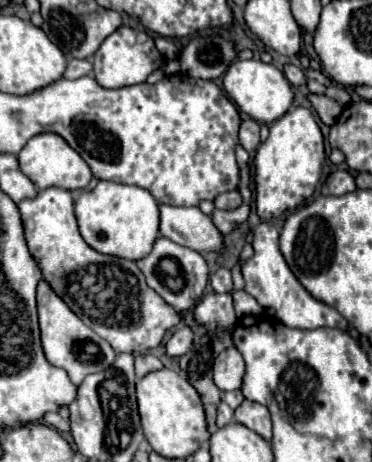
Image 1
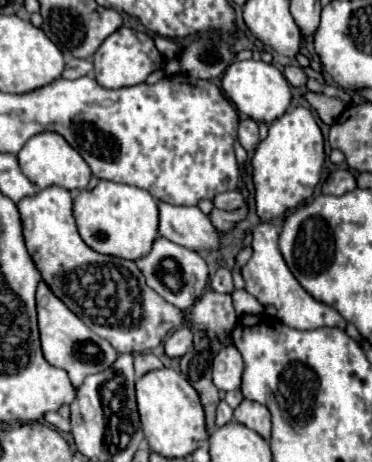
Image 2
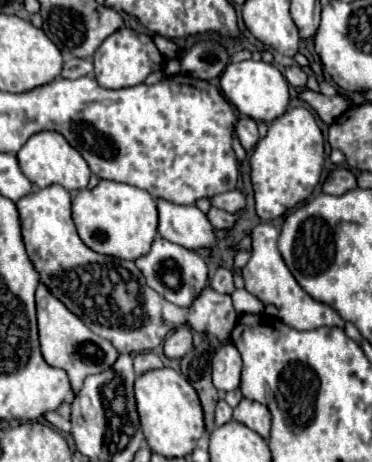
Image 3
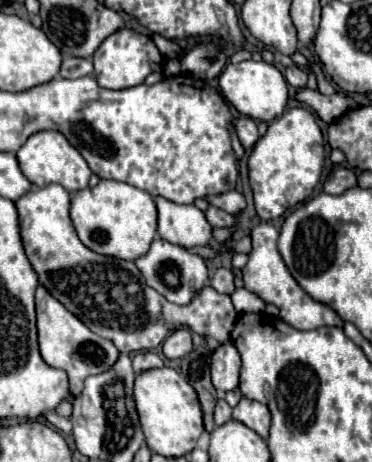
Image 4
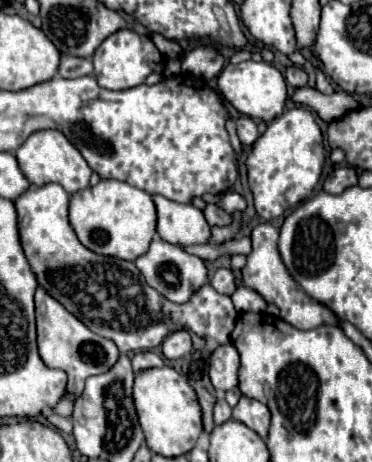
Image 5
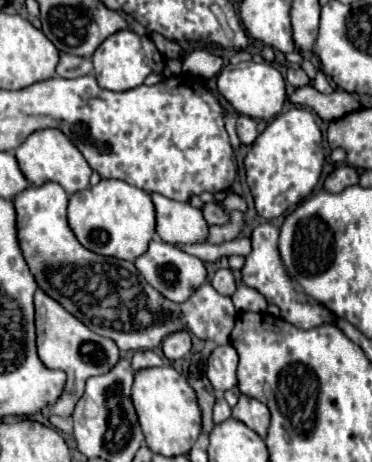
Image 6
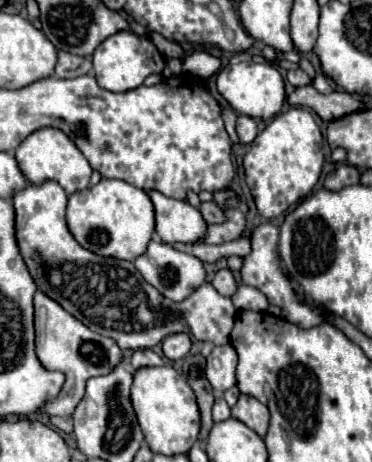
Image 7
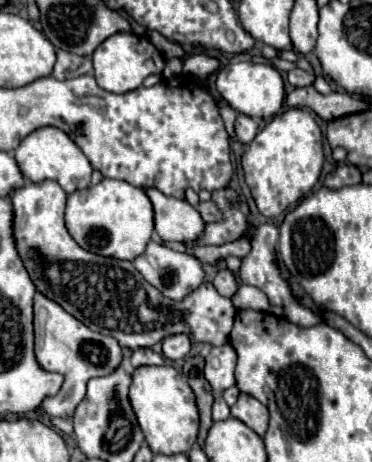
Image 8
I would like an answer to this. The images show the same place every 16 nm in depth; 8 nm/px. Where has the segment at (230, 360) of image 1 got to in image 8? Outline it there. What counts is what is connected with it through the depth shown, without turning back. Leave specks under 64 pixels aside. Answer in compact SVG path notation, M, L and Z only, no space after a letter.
M224 344L210 350L210 354L206 356L203 372L212 390L222 392L236 384L234 368L236 368L236 352L230 344Z

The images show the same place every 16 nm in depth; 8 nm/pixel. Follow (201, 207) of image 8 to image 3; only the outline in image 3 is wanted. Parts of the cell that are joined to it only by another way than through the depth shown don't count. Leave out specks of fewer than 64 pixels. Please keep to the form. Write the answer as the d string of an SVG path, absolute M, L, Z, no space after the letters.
M212 206L206 216L208 216L208 220L210 220L210 224L212 224L214 228L230 230L230 228L236 224L236 220L242 216L242 210L236 212L236 214L230 214L230 212L226 212L226 210L220 210L220 208L214 208L214 206Z

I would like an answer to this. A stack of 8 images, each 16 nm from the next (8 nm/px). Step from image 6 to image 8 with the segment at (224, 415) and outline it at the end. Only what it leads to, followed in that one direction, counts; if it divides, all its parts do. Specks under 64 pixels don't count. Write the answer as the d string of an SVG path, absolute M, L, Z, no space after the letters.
M216 394L216 396L214 396L214 406L212 406L212 418L214 418L216 422L220 422L220 420L226 420L228 416L230 416L228 404L224 402L222 394Z

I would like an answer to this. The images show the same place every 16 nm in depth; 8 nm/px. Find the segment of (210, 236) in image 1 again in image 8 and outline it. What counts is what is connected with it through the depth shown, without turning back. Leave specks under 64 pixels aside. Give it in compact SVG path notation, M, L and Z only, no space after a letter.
M146 188L144 192L154 208L154 230L162 240L188 242L200 236L204 230L204 220L200 220L196 208L184 198L166 196L156 188Z

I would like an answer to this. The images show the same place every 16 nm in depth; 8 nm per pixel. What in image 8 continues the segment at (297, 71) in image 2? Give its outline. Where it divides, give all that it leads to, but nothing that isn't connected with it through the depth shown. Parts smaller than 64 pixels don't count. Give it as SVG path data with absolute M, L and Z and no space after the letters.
M294 68L288 72L288 82L292 86L298 86L298 88L304 88L304 86L312 86L316 80L314 74L306 72L306 70L300 70L300 68Z

